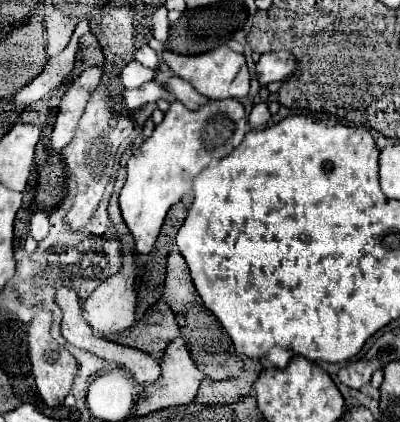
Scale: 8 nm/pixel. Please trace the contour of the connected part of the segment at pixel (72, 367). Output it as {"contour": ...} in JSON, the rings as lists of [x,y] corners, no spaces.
{"contour":[[[40,310],[28,326],[28,348],[32,360],[32,374],[36,378],[36,388],[40,396],[48,406],[58,406],[68,396],[70,386],[76,378],[76,358],[50,336],[50,326],[52,326],[52,312]]]}

